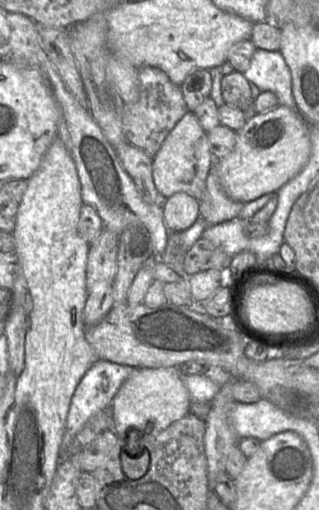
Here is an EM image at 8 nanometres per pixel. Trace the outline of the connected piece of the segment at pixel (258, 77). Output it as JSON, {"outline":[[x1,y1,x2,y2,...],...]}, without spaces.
{"outline":[[256,49,244,77,258,89,273,92,279,105,297,110,292,91,292,76,281,52]]}

